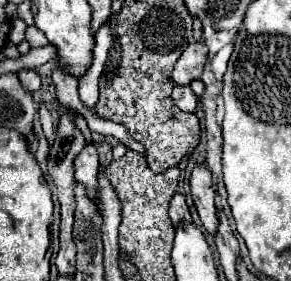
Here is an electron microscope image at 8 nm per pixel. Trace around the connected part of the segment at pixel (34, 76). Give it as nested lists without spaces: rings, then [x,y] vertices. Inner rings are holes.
[[[21,70],[19,72],[19,82],[27,92],[35,92],[41,88],[41,76],[35,70]]]

